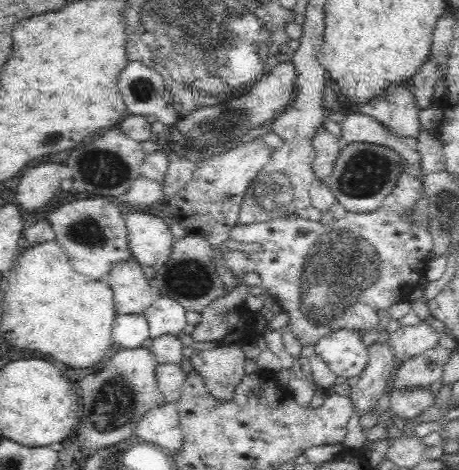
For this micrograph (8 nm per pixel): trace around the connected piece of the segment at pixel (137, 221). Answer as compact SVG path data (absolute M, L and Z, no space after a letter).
M128 212L125 216L129 230L129 249L142 265L156 269L171 255L176 239L161 216L146 212Z

